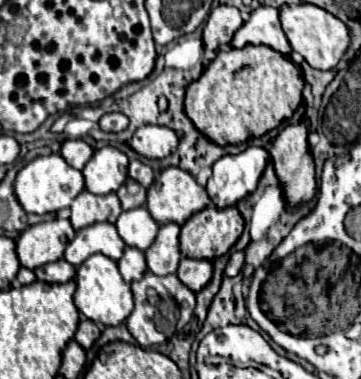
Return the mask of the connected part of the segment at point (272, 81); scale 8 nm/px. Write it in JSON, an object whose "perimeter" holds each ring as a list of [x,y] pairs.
{"perimeter":[[[246,45],[242,49],[220,51],[216,59],[210,61],[200,79],[192,81],[186,87],[184,111],[188,119],[194,123],[194,127],[216,145],[240,145],[250,137],[260,137],[268,133],[270,129],[278,127],[284,119],[290,119],[302,101],[302,87],[304,81],[300,69],[290,61],[288,55],[282,55],[266,45]]]}

